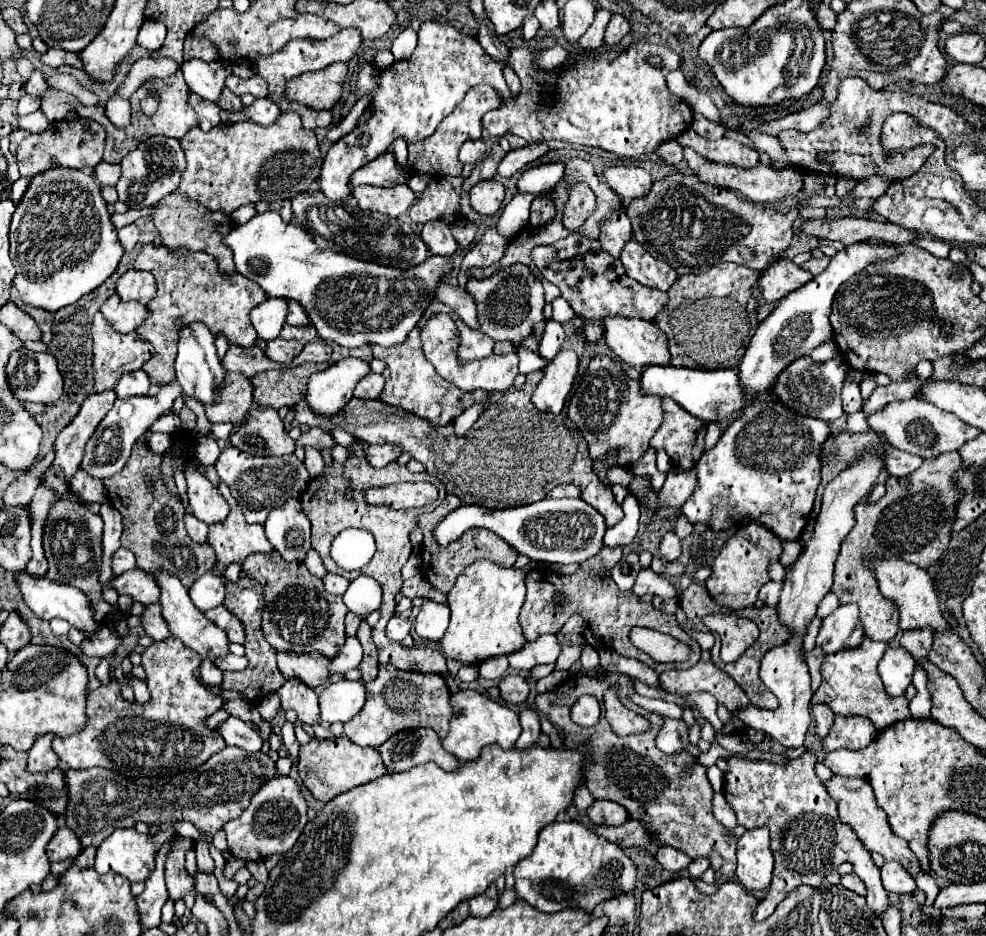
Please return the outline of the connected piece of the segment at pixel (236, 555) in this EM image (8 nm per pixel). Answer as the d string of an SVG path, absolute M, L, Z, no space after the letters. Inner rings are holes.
M220 480L218 490L222 496L228 496L230 514L222 524L208 526L208 544L216 552L216 560L224 566L242 564L246 556L256 552L270 552L272 544L264 534L262 524L248 524L238 508L238 502L230 494L226 482Z

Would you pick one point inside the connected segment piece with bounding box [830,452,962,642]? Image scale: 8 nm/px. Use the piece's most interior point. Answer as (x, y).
(914, 524)

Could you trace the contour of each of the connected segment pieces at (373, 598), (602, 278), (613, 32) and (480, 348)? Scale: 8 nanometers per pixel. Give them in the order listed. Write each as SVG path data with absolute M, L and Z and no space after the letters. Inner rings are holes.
M362 574L362 576L358 576L356 580L350 582L350 586L344 594L344 604L348 606L350 612L364 618L374 610L380 610L380 606L382 606L382 588L374 578Z
M572 232L570 236L548 246L536 246L530 258L540 274L560 288L560 296L580 318L602 322L602 316L620 314L654 320L654 316L668 304L666 292L658 292L656 288L648 288L644 284L638 284L636 280L630 280L620 260L606 254L600 248L598 240L582 236L578 232Z
M614 14L612 16L612 20L608 22L608 26L606 26L606 38L604 38L604 42L608 44L608 46L614 46L614 44L618 44L628 32L630 32L630 20L628 18L624 18L622 14Z
M458 319L455 320L460 336L462 336L462 346L460 346L460 358L462 360L476 360L476 358L486 358L492 354L494 340L486 338L482 332L466 328L466 325Z

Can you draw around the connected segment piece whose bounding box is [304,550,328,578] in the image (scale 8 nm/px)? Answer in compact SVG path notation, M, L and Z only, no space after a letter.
M310 550L310 552L308 552L308 556L306 556L306 560L304 560L304 564L306 564L306 568L308 568L308 570L310 570L312 574L316 574L316 576L320 576L320 578L324 578L324 576L328 574L316 550Z

